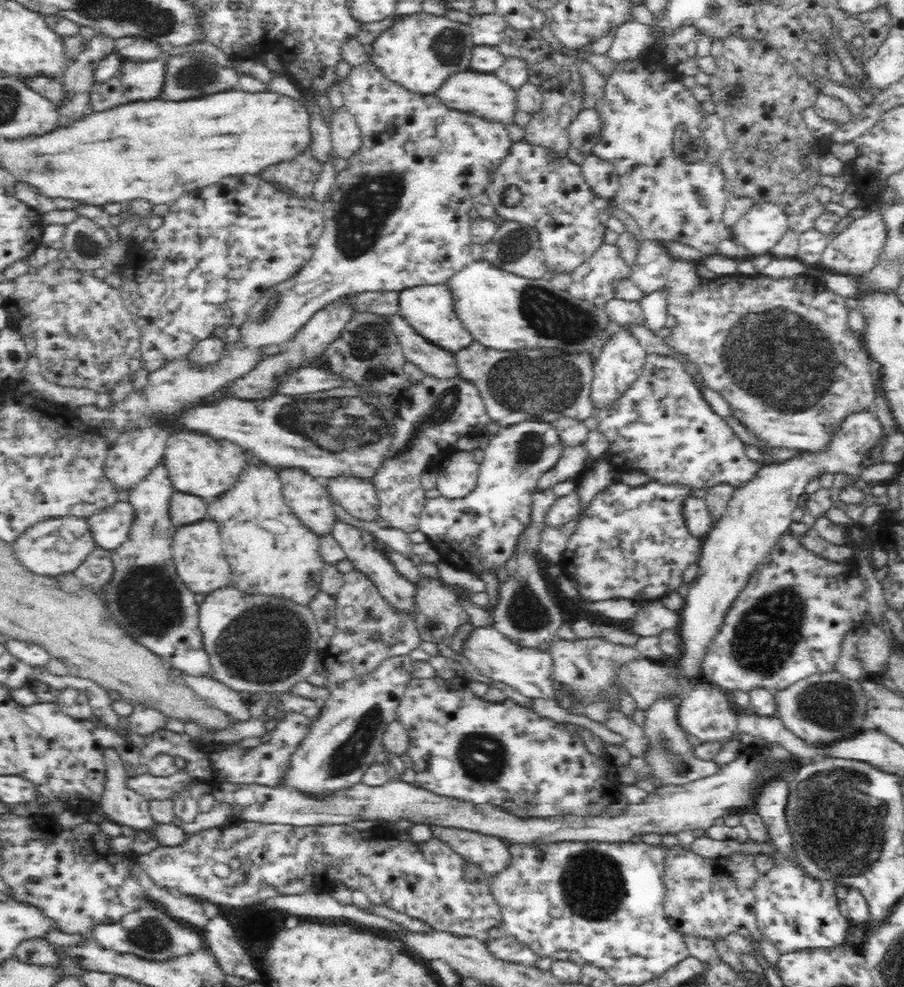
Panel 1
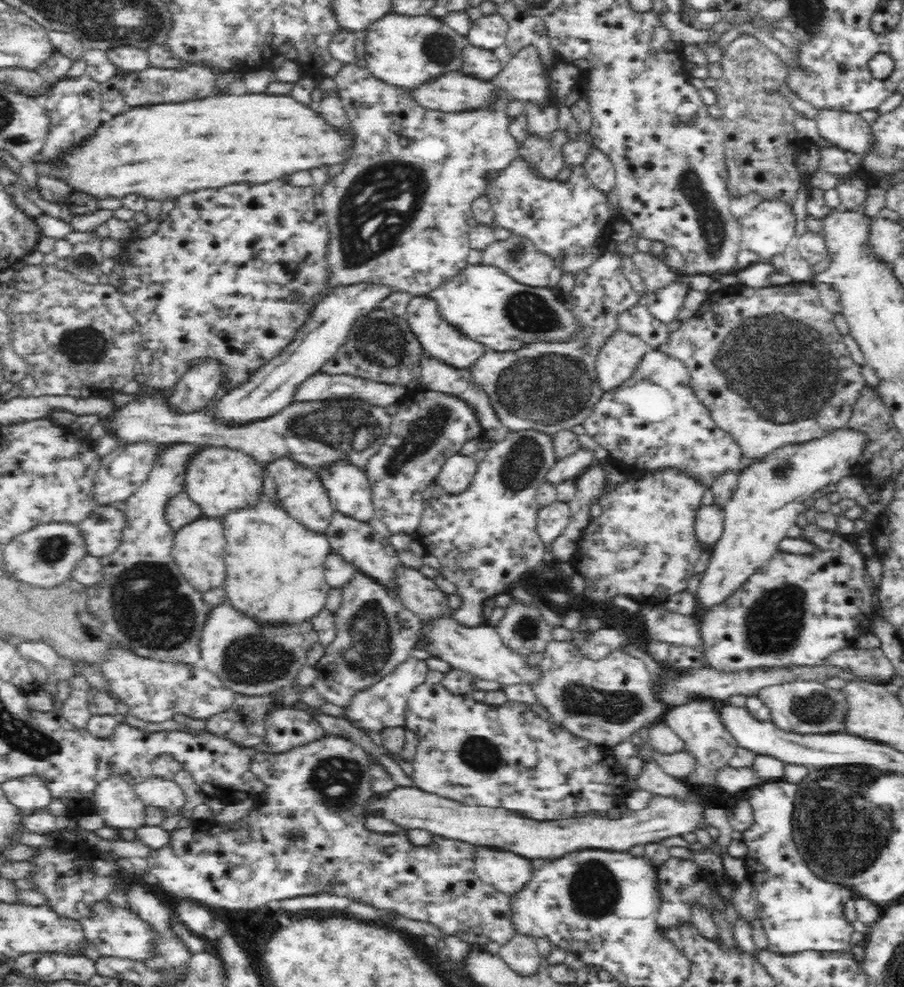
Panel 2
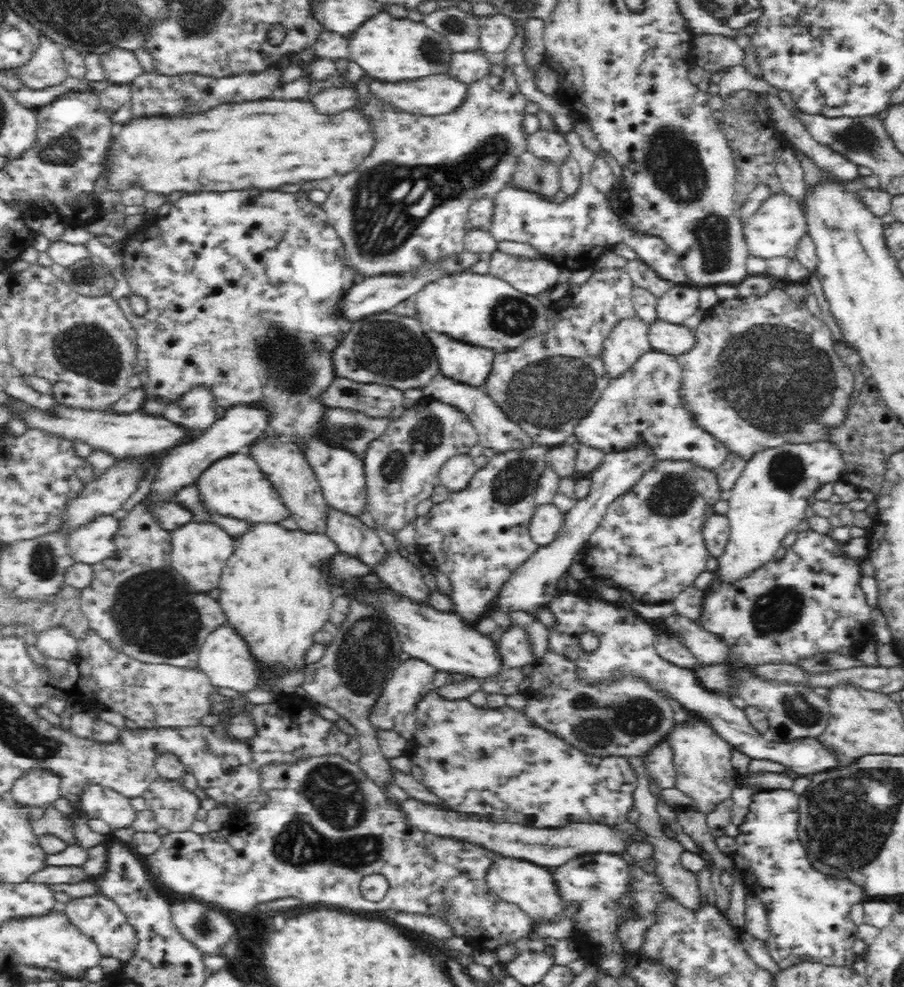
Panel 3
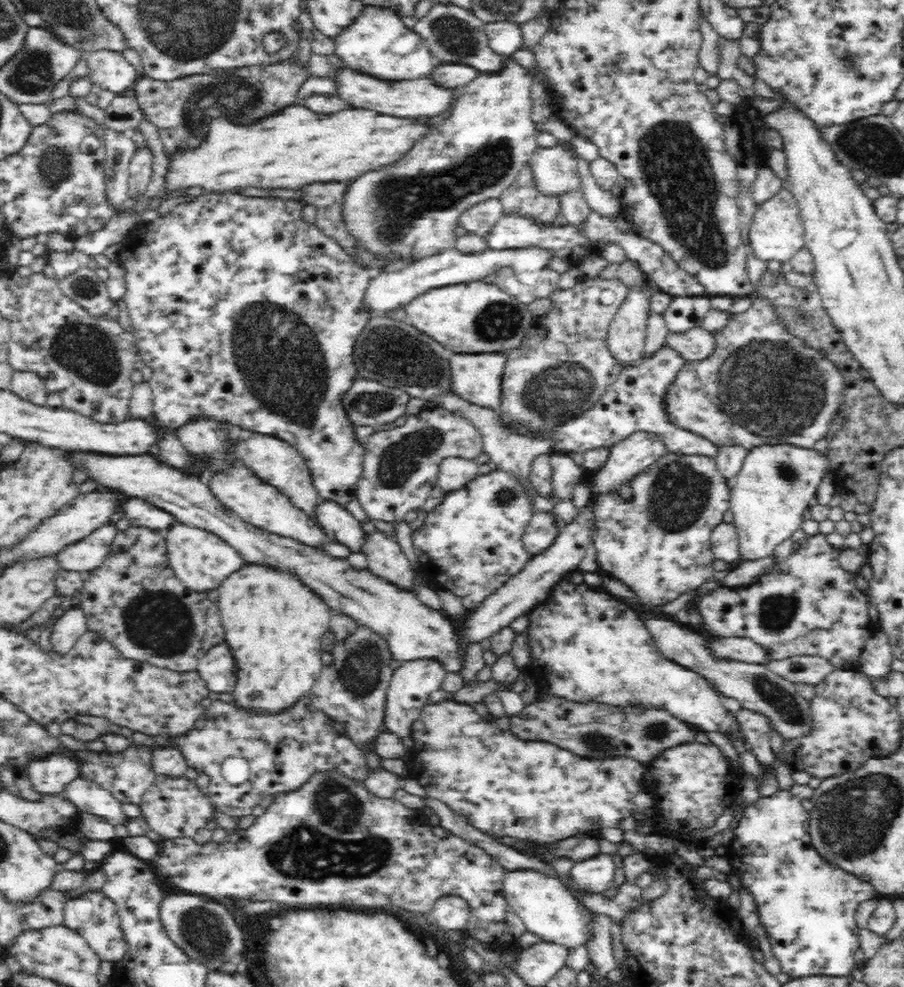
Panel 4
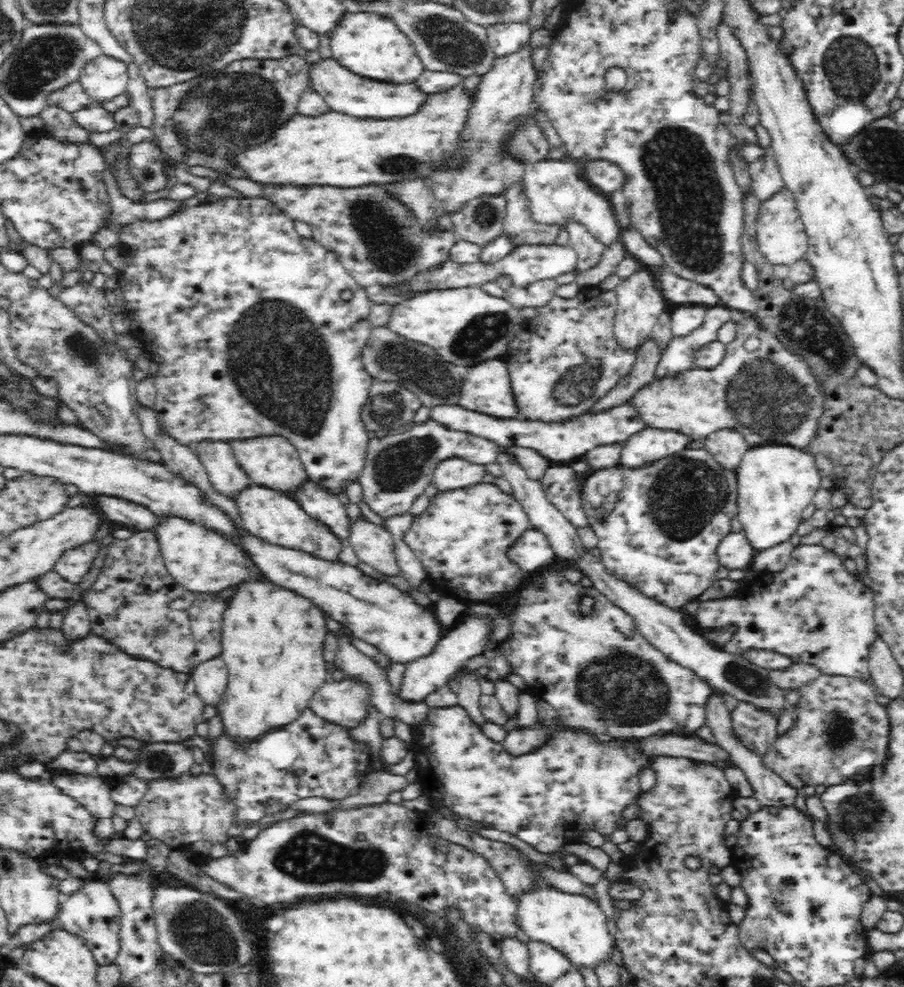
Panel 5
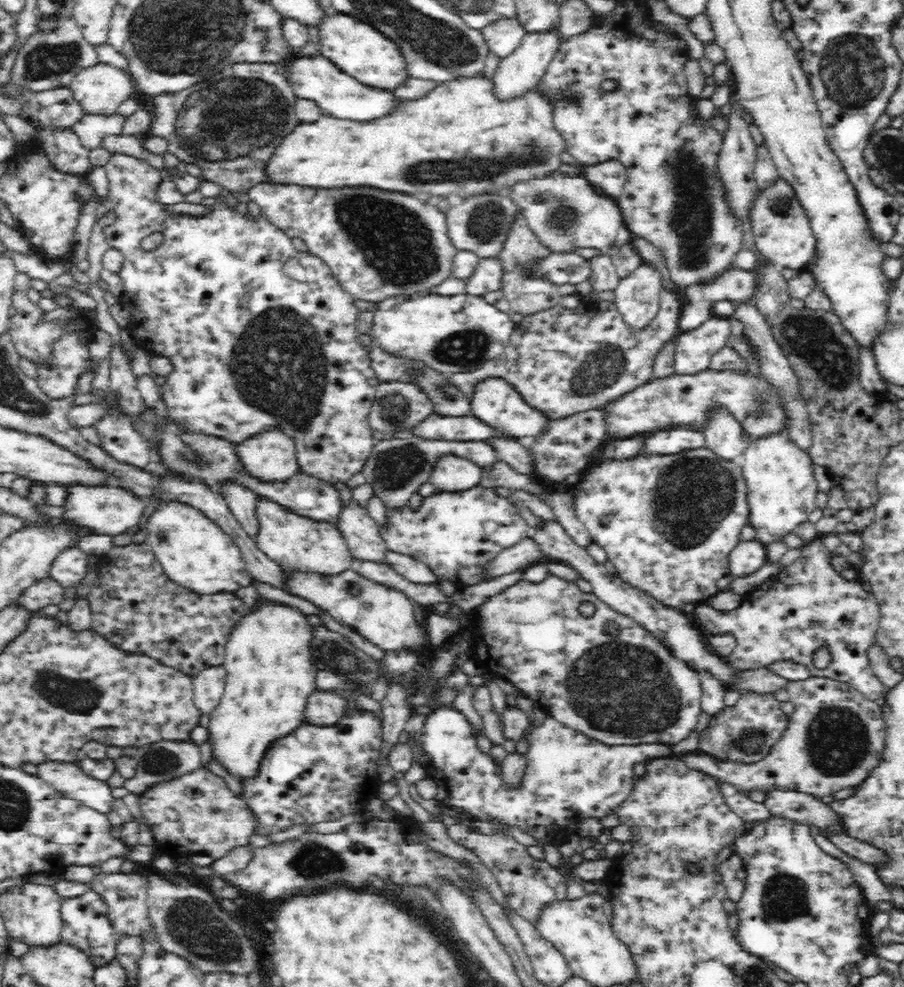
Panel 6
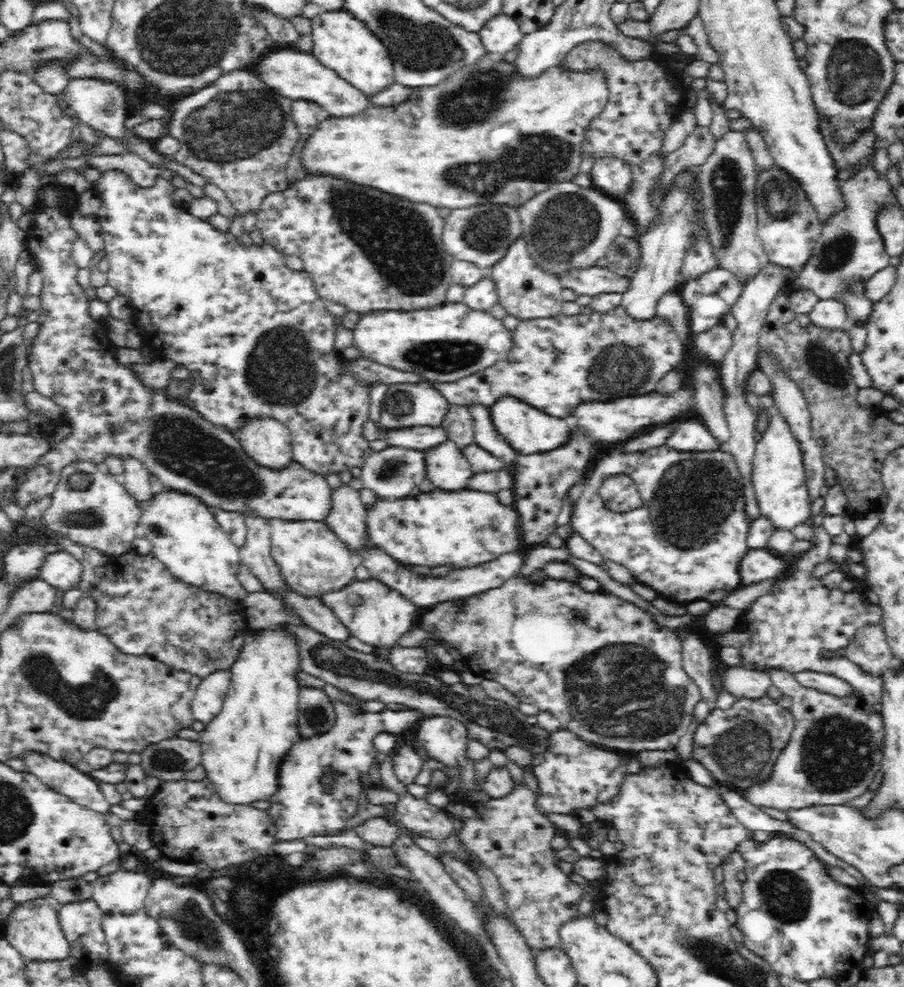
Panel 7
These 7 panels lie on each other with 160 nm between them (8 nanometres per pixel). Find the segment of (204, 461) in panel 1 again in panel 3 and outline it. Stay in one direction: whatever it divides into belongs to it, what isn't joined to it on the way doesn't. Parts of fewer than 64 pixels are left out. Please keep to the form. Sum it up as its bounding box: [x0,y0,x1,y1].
[196,451,290,523]

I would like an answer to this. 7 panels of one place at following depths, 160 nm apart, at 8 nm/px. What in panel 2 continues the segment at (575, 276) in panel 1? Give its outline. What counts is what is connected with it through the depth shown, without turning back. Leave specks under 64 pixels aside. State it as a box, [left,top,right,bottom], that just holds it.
[469,250,642,435]

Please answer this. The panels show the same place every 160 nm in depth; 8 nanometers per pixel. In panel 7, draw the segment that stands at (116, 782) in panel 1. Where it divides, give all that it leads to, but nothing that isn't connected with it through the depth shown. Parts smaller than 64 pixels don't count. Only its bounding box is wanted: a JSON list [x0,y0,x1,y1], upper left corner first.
[22,754,111,814]

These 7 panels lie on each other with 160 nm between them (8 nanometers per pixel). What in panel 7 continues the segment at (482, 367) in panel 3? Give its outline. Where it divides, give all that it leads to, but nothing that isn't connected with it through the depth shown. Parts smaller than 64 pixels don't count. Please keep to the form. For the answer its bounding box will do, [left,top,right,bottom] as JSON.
[488,395,570,454]

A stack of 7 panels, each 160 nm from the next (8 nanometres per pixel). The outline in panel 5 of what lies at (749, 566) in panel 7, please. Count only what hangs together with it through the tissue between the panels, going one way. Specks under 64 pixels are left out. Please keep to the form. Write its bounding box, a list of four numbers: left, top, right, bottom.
[716,530,756,569]

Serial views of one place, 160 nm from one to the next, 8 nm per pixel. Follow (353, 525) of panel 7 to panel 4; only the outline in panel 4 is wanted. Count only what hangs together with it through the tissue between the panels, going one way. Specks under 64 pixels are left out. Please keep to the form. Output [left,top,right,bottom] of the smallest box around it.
[362,530,417,593]

